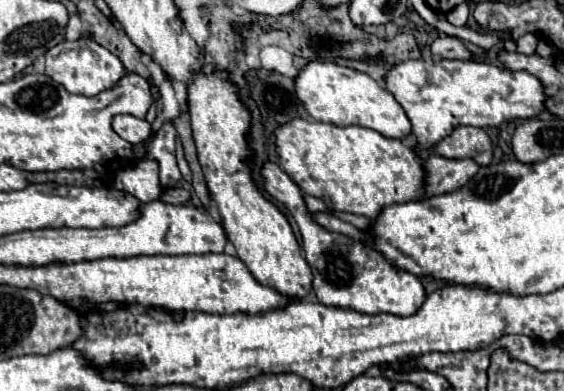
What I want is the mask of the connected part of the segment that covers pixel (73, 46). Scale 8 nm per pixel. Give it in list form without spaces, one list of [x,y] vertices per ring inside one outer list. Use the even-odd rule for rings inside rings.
[[[80,37],[76,41],[62,41],[56,47],[46,51],[46,75],[54,79],[56,83],[64,85],[66,91],[70,93],[80,93],[80,95],[96,95],[102,89],[110,89],[124,77],[124,65],[116,55],[112,55],[108,49],[98,45],[94,39]]]

